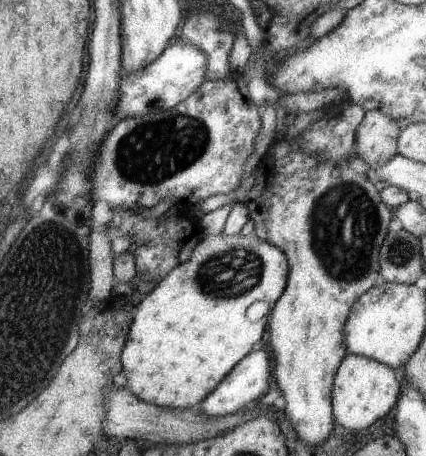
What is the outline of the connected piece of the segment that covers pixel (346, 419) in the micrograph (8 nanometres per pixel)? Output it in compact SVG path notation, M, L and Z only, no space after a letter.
M347 353L338 366L333 381L331 406L335 423L352 433L370 427L397 404L402 387L394 368L369 357Z

